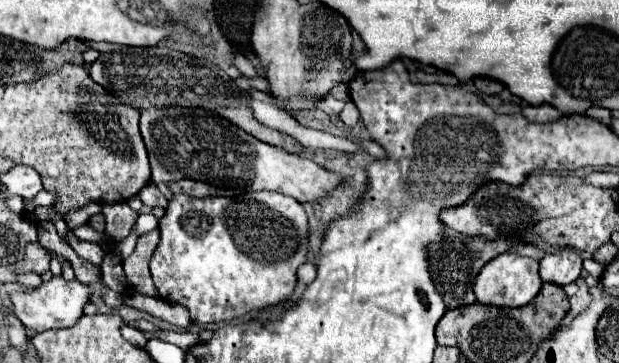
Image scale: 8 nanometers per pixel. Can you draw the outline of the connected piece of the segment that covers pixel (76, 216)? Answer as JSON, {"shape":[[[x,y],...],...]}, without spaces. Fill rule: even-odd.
{"shape":[[[86,204],[86,208],[78,208],[78,212],[70,212],[70,216],[66,216],[66,224],[76,224],[78,226],[84,226],[88,224],[88,220],[92,218],[92,214],[100,214],[102,206],[100,204]]]}

